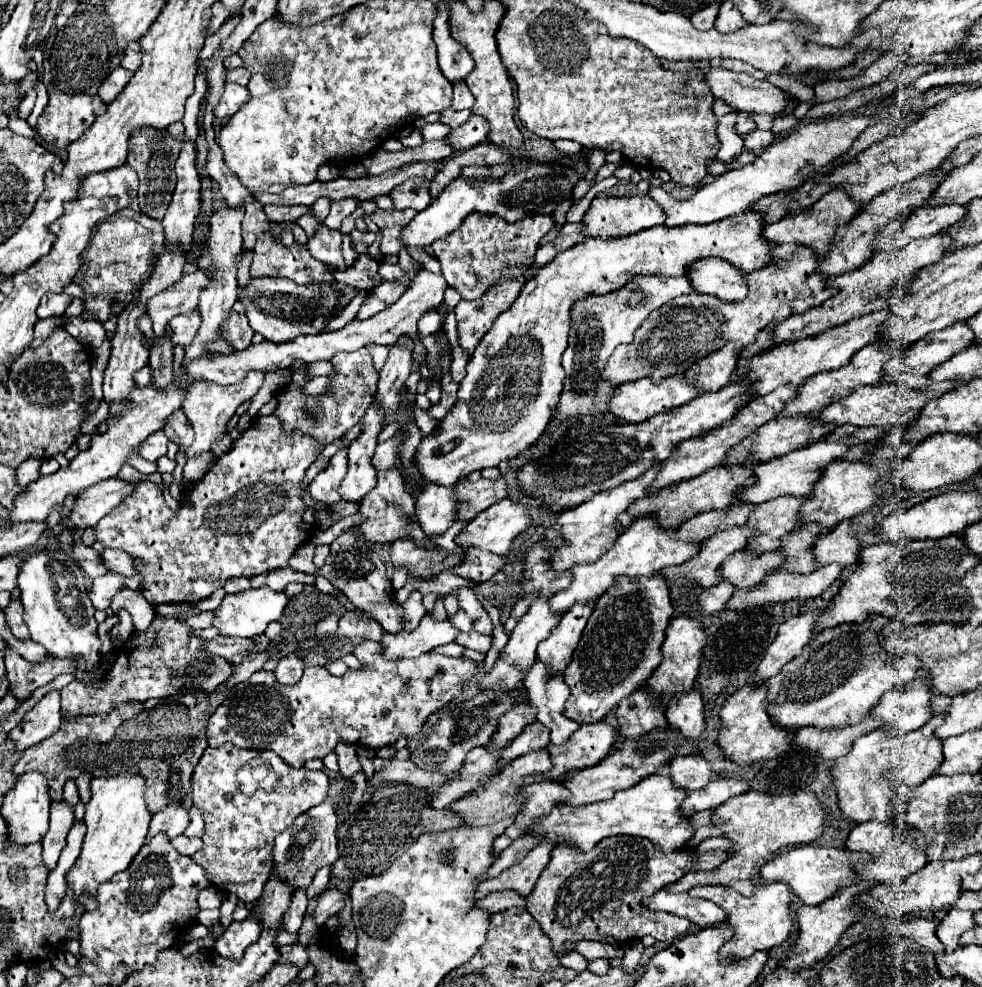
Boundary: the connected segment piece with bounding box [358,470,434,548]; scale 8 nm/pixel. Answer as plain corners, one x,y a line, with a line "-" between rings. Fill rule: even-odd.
400,470
378,472
378,484
362,500
358,514
364,518
364,522
360,524
360,532
364,534
364,538
368,538
368,542
376,542
376,544
386,544
388,542
388,544
392,544
400,538
412,538
414,544
420,546
420,548
434,548
430,538
418,526
418,522
414,522
414,524
404,522
404,514
414,516
414,498
404,490
404,480
400,478

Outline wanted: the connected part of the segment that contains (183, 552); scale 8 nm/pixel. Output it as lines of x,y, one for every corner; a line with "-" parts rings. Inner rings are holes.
260,416
244,434
240,434
238,440
234,440
232,450
220,456
204,478
186,492
186,500
182,490
178,510
168,508
158,484
140,482
136,486
136,494
124,498
120,506
98,522
96,540
104,548
124,550
132,556
136,574
142,576
140,590
150,604
200,602
232,578
252,578
256,574
288,566
288,558
302,542
310,538
310,530
314,526
318,502
314,502
308,492
300,488
300,480
316,462
320,452
322,446
314,438
304,436
298,430
286,434
276,416

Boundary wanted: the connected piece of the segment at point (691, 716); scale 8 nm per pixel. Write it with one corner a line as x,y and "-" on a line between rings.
694,688
688,694
672,696
672,700
666,706
666,720
672,728
680,730
684,738
698,738
706,728
700,690

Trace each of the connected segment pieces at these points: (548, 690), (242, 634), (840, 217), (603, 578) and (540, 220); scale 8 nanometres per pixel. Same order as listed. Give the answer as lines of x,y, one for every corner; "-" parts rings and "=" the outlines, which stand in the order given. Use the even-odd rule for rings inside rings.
536,660
532,670
528,670
524,684
530,696
530,706
538,710
538,720
550,730
550,742
564,744
568,736
578,730
578,724
568,720
562,712
570,696
562,676
550,676
546,664
=
266,586
262,588
250,588
238,594
226,594
222,604
214,610
214,622
212,626
218,628
220,636
238,636
238,638
256,638
262,636
266,626
274,620
278,620
284,614
284,608
288,604
288,596
284,592
274,592
=
834,188
834,190
826,192
810,208
786,214
782,220
764,226
764,238
768,238
768,242
776,242
776,244
802,244
802,246
808,246
808,248
812,248
816,252
818,258
822,258
822,256
828,254
828,248
830,248
830,244
834,240
836,228
840,224
850,222
860,212
860,208
862,206
852,202
852,198
842,188
-
804,238
808,238
808,240
804,240
=
652,518
636,520
624,534
620,534
620,538
616,538
612,548
606,550
596,562
572,566
572,570
570,570
572,584
548,600
552,614
564,614
574,604
588,604
592,600
598,600
606,590
616,586
618,576
628,576
628,578
652,576
664,566
678,566
678,564
690,560
700,550
700,544
688,544
688,542
674,540
676,534
678,534
678,528
662,530
658,522
652,522
=
472,212
462,220
462,226
456,228
448,238
432,244
436,258
442,266
448,286
456,288
464,300
480,298
500,274
522,274
524,264
532,264
538,242
554,228
552,214
528,214
520,222
504,222
498,214
480,214
-
504,266
516,266
506,270

